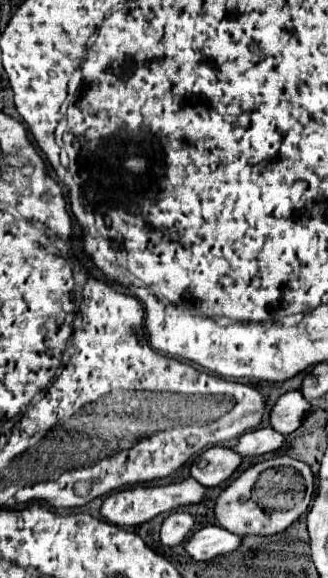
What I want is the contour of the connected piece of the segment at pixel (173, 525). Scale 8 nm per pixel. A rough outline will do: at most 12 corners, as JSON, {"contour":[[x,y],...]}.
{"contour":[[171,512],[161,524],[161,544],[179,546],[193,530],[189,512]]}

